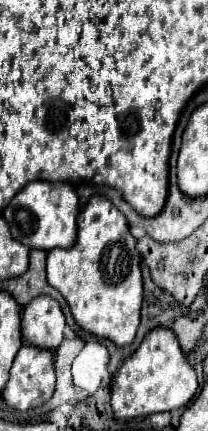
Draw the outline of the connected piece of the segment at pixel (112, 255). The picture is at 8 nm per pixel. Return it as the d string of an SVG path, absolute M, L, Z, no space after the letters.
M94 195L78 215L78 239L70 249L48 251L48 283L62 293L68 301L76 325L96 337L110 339L116 347L130 345L136 337L140 323L140 307L144 299L140 255L136 251L136 239L130 233L126 217L112 205L108 197Z

